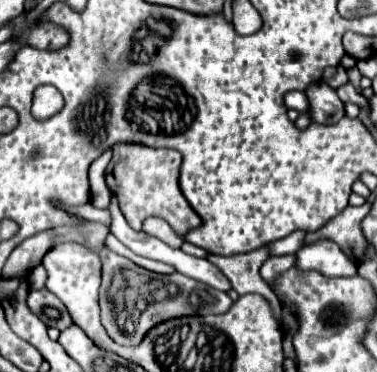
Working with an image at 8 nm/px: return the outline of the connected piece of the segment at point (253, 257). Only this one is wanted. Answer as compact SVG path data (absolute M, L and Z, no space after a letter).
M267 247L249 251L249 253L239 253L239 255L231 255L229 257L209 254L206 258L211 261L233 285L235 291L239 295L247 295L247 293L259 293L263 297L267 297L267 301L271 301L271 307L275 309L277 319L281 321L281 311L279 311L279 299L273 293L273 289L261 279L259 275L259 267L263 265L263 261L269 257Z

